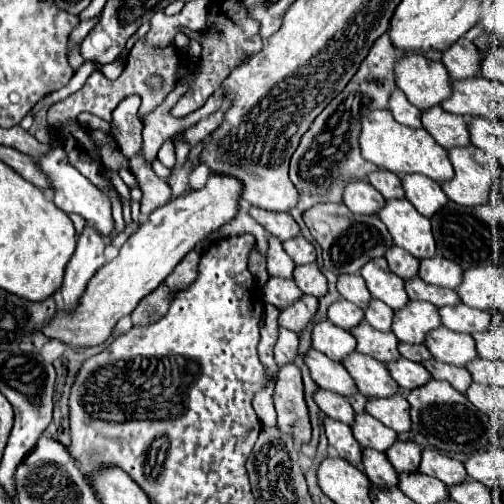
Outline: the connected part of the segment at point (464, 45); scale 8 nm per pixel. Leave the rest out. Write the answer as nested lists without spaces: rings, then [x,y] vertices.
[[[461,37],[443,51],[441,63],[449,71],[451,79],[467,79],[479,73],[481,55],[467,37]]]

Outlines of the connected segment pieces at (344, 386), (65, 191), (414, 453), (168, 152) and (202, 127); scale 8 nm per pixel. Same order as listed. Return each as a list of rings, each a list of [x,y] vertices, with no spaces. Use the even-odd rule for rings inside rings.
[[[309,349],[303,357],[303,363],[307,365],[307,369],[311,373],[311,379],[321,389],[335,391],[343,397],[349,397],[357,391],[357,387],[353,385],[353,379],[349,379],[349,373],[343,369],[343,365],[329,359],[327,355],[319,353],[317,349]]]
[[[51,147],[51,153],[43,155],[41,159],[37,159],[43,173],[53,181],[53,187],[55,187],[55,205],[59,209],[63,209],[65,213],[77,213],[81,217],[87,219],[87,223],[91,223],[103,237],[111,239],[113,235],[113,227],[115,227],[115,221],[111,217],[111,199],[97,187],[93,185],[87,177],[83,177],[77,169],[73,169],[73,165],[69,163],[65,151],[61,147]]]
[[[395,441],[385,451],[389,463],[395,467],[395,471],[417,471],[421,463],[421,449],[413,441]]]
[[[167,139],[163,145],[161,145],[161,149],[159,149],[159,161],[165,165],[165,167],[173,167],[175,165],[175,147],[173,147],[173,143]]]
[[[219,109],[219,111],[215,111],[211,117],[205,117],[205,119],[201,119],[195,127],[189,127],[187,131],[185,131],[185,141],[193,147],[193,145],[197,145],[197,143],[201,143],[201,141],[205,141],[215,129],[217,129],[217,125],[221,125],[221,121],[223,121],[223,109]]]

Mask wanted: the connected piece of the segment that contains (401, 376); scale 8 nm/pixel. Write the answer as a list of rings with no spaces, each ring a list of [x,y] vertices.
[[[403,357],[385,363],[385,367],[387,367],[389,375],[397,381],[397,385],[405,391],[415,389],[429,379],[429,371],[421,363],[415,363],[415,361],[403,359]]]

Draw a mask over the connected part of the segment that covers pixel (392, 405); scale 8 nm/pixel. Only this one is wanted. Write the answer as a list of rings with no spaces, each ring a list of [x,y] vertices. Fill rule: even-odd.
[[[395,393],[385,399],[369,399],[365,405],[365,411],[397,433],[409,431],[411,427],[409,403],[401,393]]]

